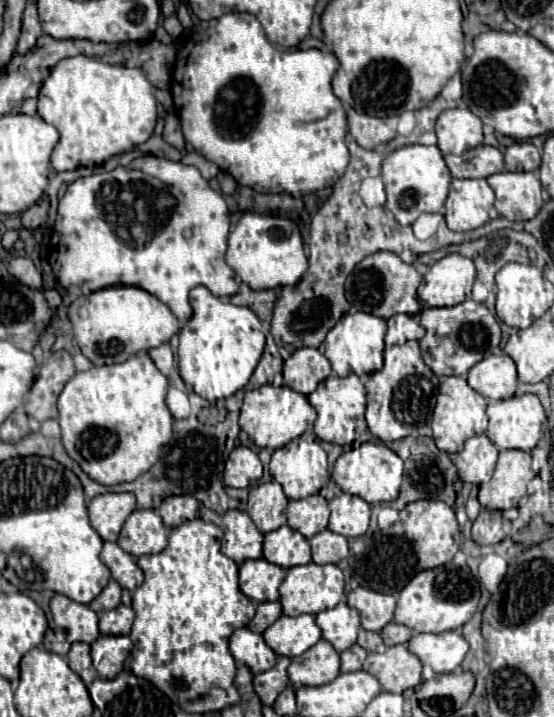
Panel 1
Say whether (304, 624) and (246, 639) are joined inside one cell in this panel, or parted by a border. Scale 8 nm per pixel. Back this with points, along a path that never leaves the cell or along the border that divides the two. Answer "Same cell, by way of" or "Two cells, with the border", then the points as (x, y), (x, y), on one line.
Two cells, with the border (263, 633), (263, 637), (266, 641), (266, 644), (274, 652), (276, 652), (276, 654), (279, 657)

